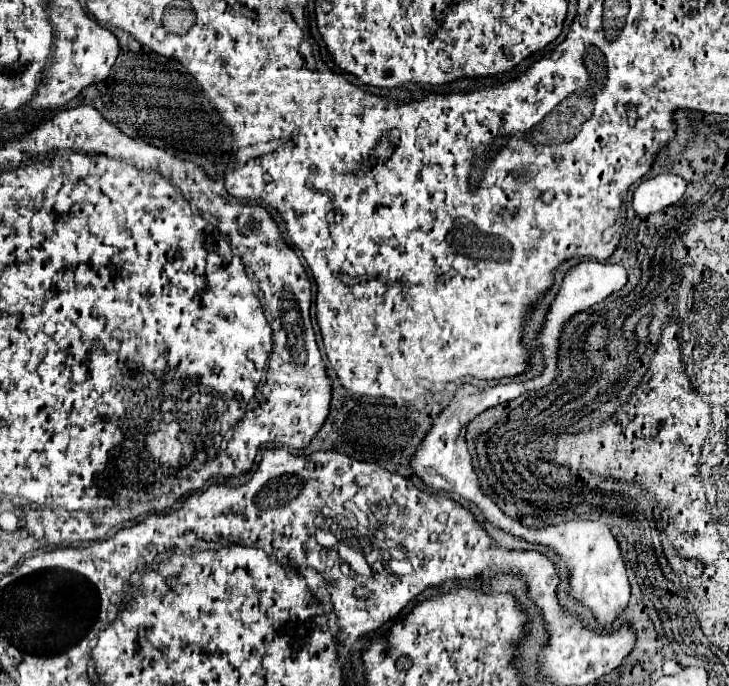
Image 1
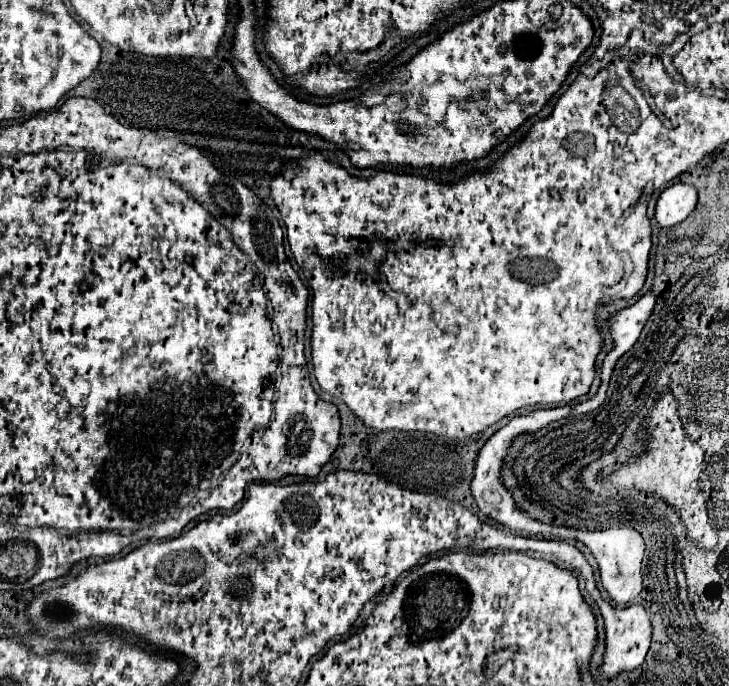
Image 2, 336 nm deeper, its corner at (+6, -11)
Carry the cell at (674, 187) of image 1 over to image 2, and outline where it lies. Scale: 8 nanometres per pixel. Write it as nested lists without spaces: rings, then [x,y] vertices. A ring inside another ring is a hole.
[[[673,184],[667,190],[663,190],[663,194],[657,200],[657,208],[655,208],[655,218],[659,222],[659,226],[675,226],[679,222],[683,222],[691,212],[687,210],[695,210],[697,206],[697,190],[691,184]]]

